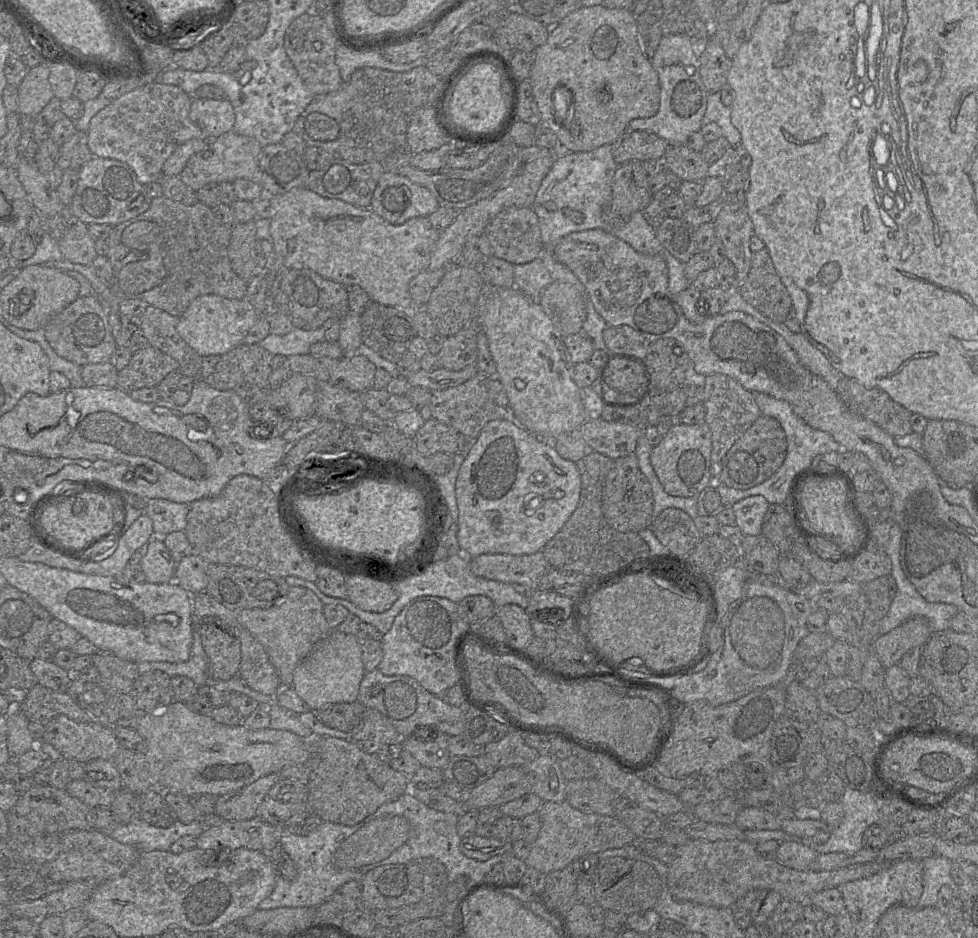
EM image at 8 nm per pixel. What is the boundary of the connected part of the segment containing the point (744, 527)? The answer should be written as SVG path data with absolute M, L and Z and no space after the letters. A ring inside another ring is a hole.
M761 495L746 497L732 506L736 525L745 536L762 534L764 516L770 503Z

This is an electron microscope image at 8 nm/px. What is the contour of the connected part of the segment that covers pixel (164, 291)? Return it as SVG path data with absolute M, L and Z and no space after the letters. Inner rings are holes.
M165 196L153 198L144 213L114 226L110 232L107 257L113 274L108 287L119 300L144 300L174 317L182 316L196 298L204 295L241 300L246 296L248 282L233 271L230 263L231 228L220 222L212 208L201 202L187 206Z

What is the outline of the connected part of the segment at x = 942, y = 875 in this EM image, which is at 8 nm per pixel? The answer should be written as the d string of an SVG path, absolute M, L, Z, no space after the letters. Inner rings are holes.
M931 856L922 860L923 892L916 908L933 907L940 888L951 884L952 861L943 856Z

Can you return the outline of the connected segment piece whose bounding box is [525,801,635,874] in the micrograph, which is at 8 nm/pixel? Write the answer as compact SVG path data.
M567 801L543 802L537 812L541 829L536 841L530 846L525 863L527 867L544 874L570 867L581 856L620 848L635 841L635 835L617 817L584 813Z

